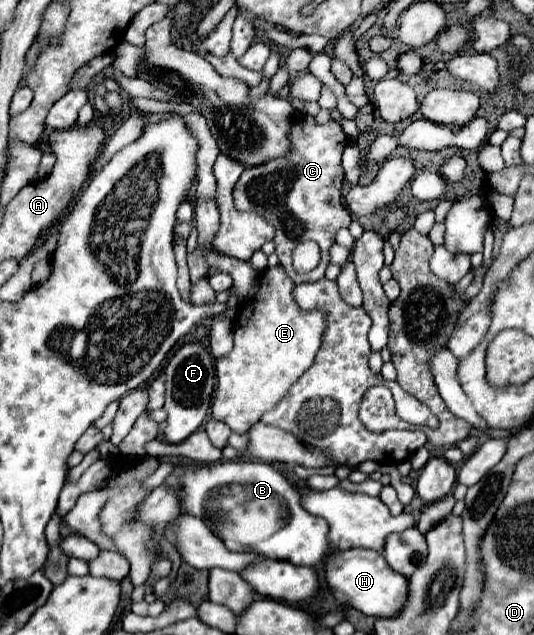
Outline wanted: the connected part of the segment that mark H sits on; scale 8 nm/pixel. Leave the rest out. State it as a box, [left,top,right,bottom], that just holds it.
[324,549,408,617]

